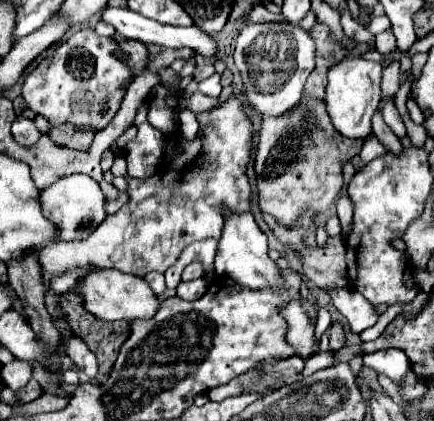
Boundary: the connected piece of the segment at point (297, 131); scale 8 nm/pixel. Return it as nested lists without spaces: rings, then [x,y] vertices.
[[[302,100],[288,116],[264,118],[254,158],[260,210],[286,226],[298,222],[302,208],[312,208],[316,214],[328,210],[342,188],[342,164],[352,160],[363,143],[336,132],[322,100]]]

